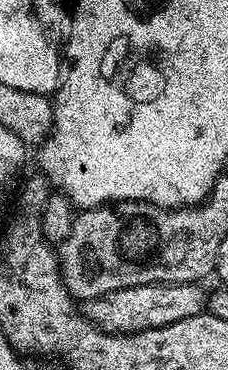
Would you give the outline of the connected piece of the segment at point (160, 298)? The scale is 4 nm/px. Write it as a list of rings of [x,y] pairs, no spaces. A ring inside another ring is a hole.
[[[199,282],[129,286],[125,290],[113,290],[113,294],[105,294],[96,300],[86,301],[82,305],[81,311],[102,332],[122,334],[153,330],[161,326],[169,326],[173,322],[181,322],[181,318],[204,315],[209,304],[209,292],[203,287],[204,285]]]

